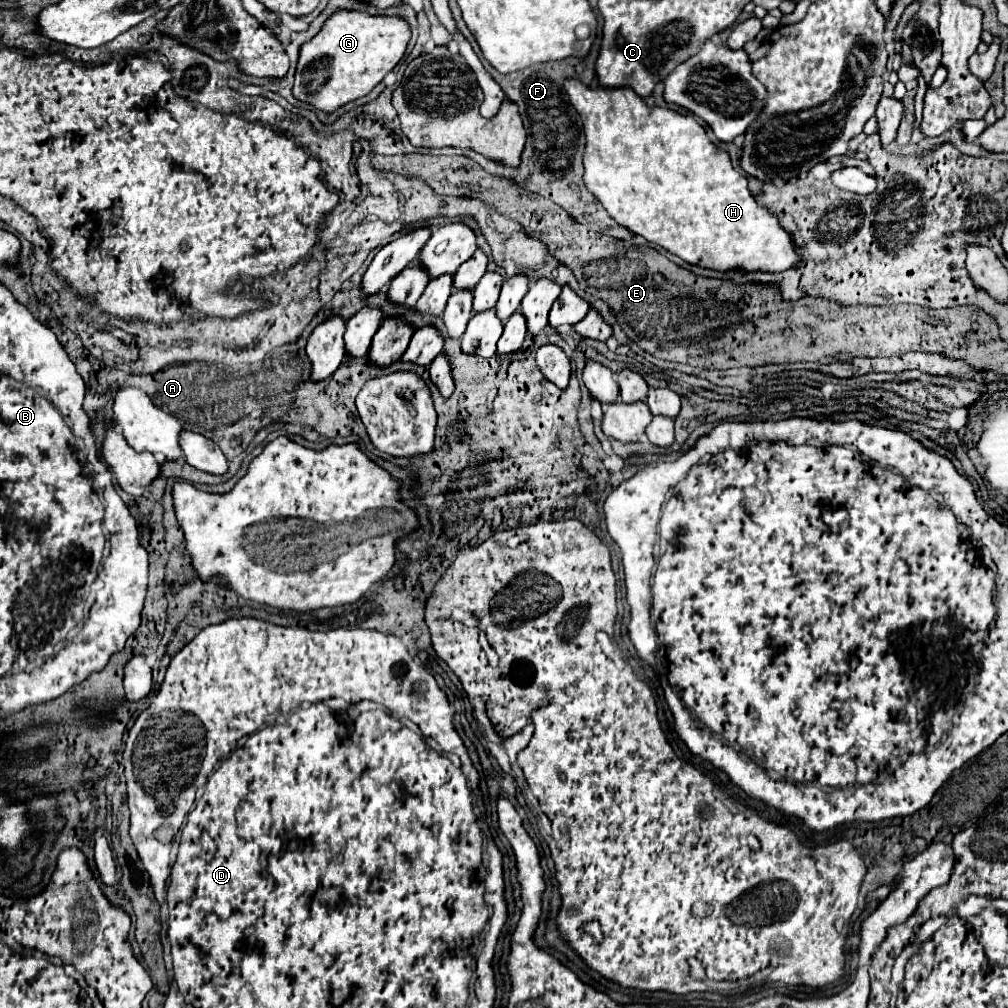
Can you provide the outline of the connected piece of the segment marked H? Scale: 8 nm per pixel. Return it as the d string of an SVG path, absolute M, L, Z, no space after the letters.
M567 79L565 89L583 119L587 137L583 155L585 185L621 227L667 249L689 265L713 271L743 269L781 273L801 263L791 233L779 225L773 213L757 205L747 189L747 179L733 169L729 155L709 141L705 129L693 115L649 107L633 89L591 89L577 79Z

